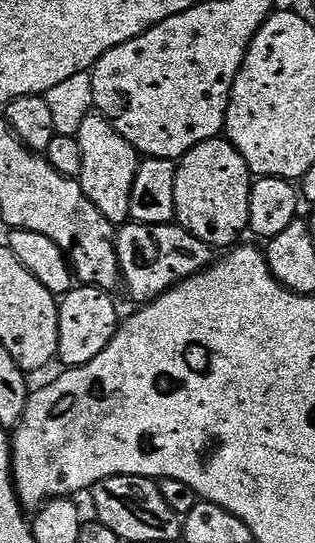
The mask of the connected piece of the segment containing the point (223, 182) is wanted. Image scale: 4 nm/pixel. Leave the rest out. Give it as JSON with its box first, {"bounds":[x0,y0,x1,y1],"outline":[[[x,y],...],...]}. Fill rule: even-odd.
{"bounds":[175,138,253,250],"outline":[[[226,138],[206,140],[186,152],[175,173],[175,220],[193,238],[210,244],[212,249],[227,250],[249,228],[249,198],[253,177],[245,158]]]}

